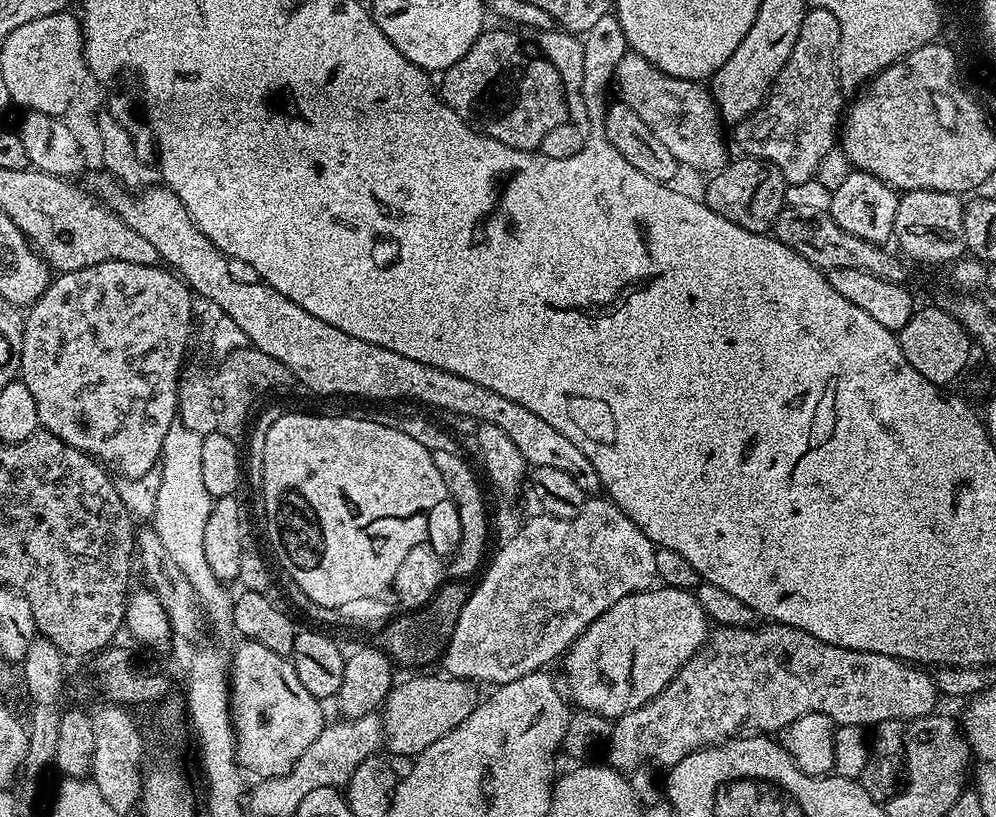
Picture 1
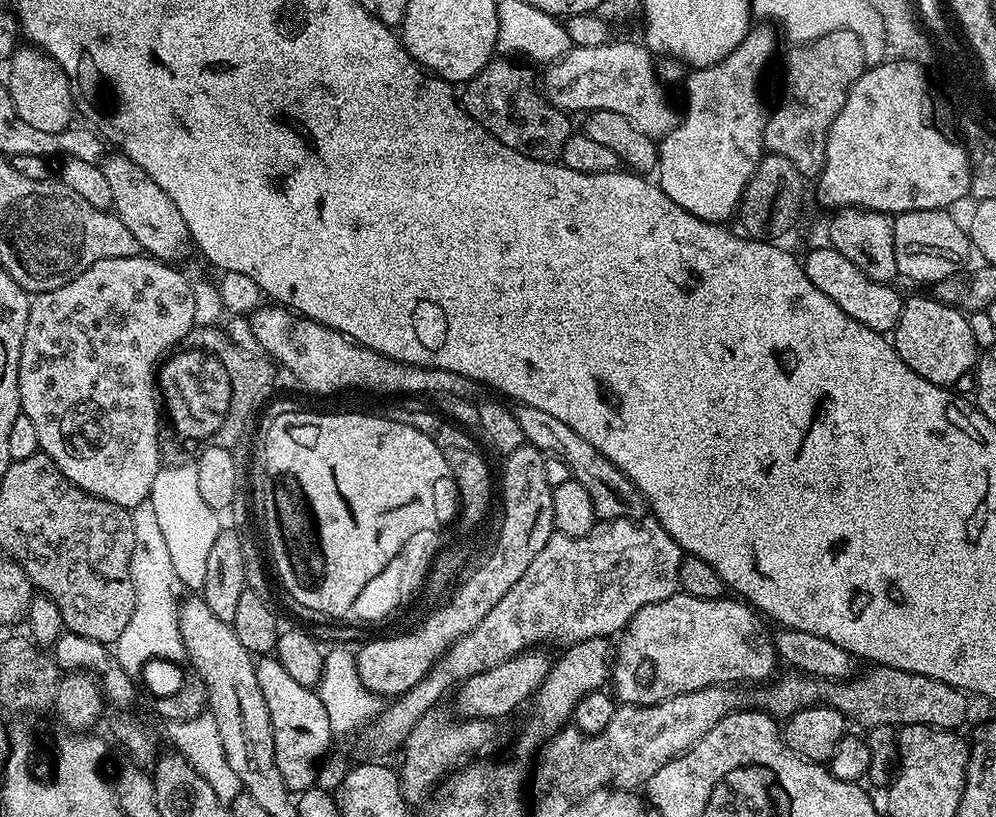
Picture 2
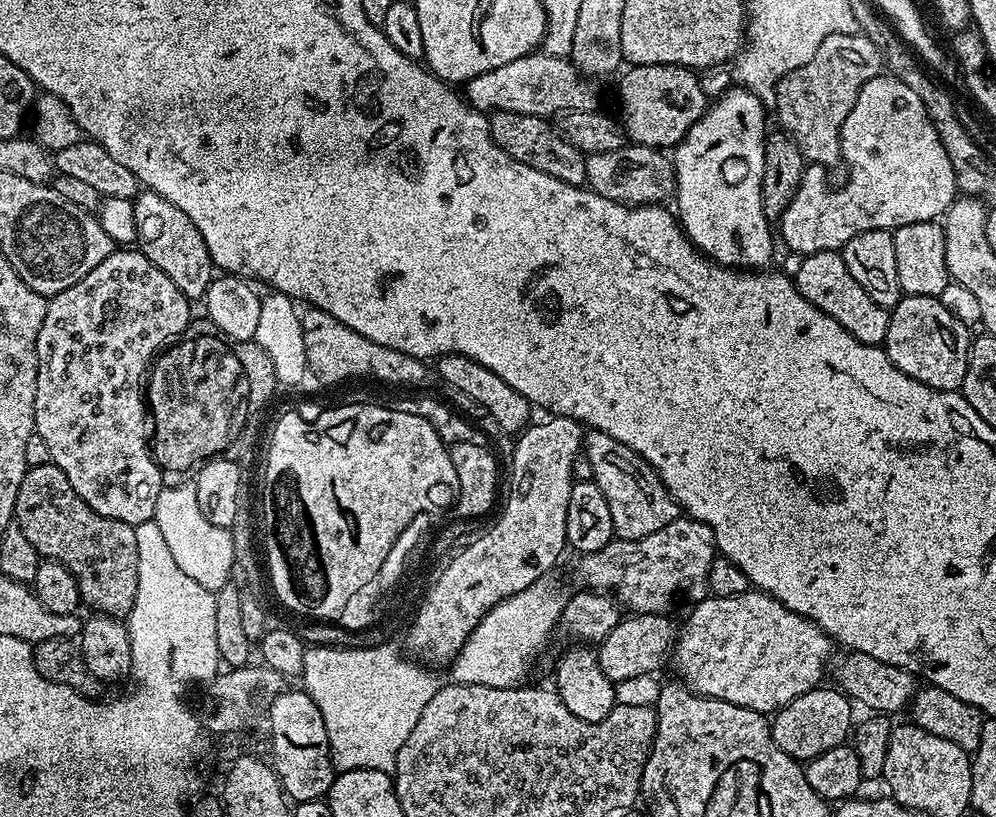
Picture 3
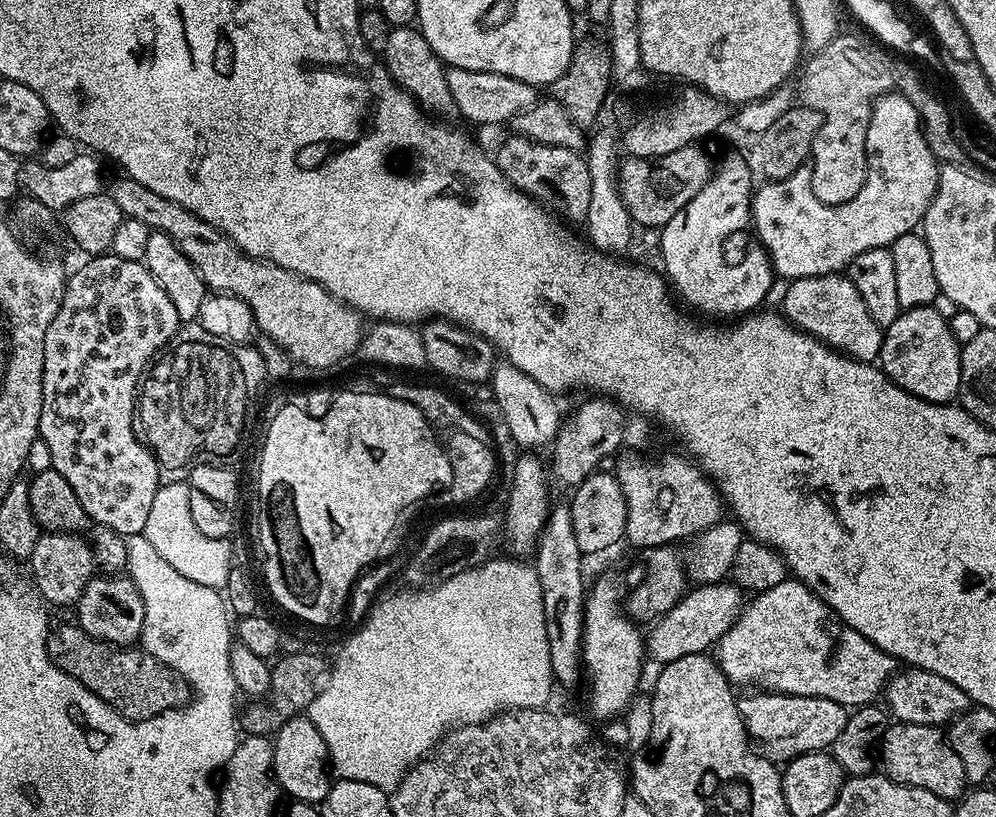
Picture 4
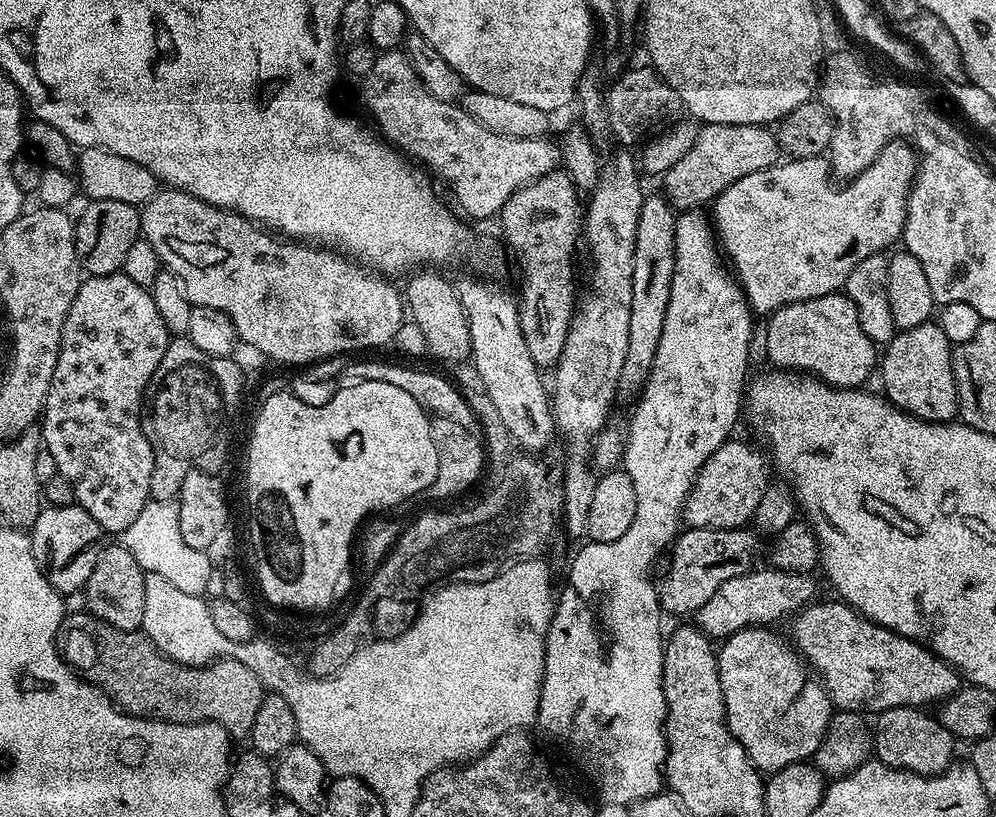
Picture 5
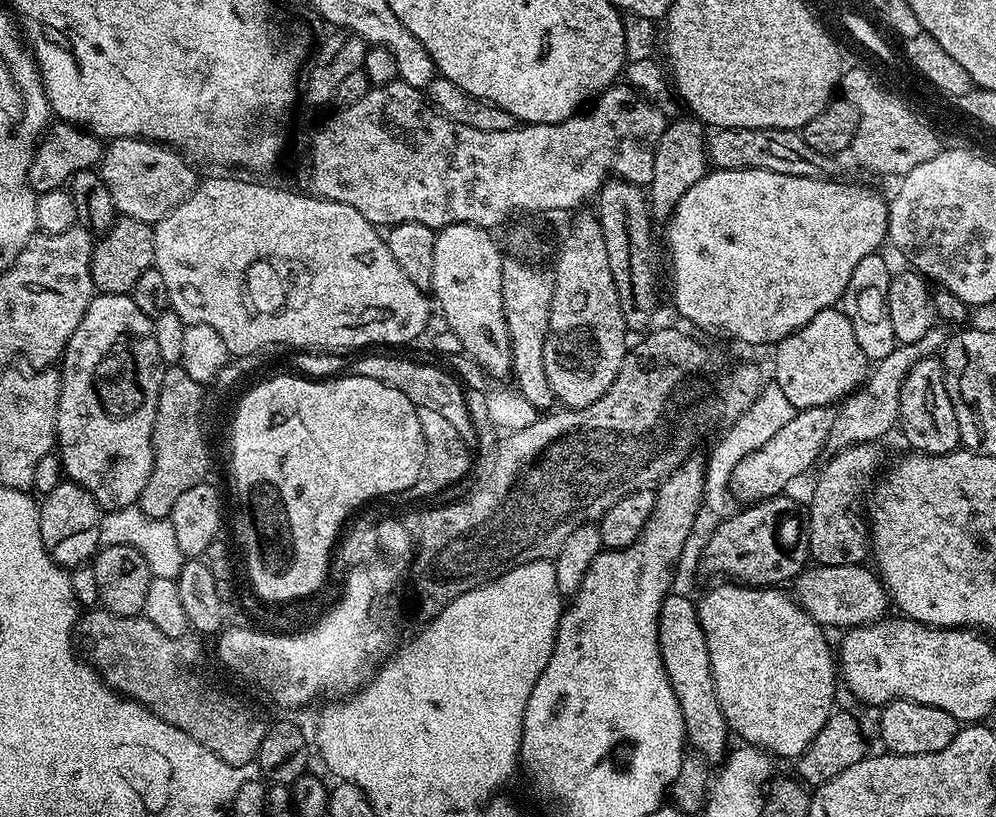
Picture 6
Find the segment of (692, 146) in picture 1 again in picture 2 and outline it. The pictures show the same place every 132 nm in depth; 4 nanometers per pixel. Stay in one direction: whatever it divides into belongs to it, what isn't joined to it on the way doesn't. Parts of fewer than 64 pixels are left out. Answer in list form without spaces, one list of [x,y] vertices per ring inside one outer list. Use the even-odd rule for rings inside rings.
[[[613,39],[602,46],[571,47],[559,60],[549,63],[542,72],[542,91],[554,107],[569,114],[587,114],[614,110],[630,118],[642,134],[662,138],[678,123],[678,108],[672,105],[660,76],[656,73],[653,53],[643,43]]]

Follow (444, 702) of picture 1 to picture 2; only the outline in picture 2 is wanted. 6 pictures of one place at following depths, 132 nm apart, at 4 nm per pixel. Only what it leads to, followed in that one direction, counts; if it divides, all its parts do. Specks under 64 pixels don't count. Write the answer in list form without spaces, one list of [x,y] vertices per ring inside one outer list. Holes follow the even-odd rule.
[[[547,651],[520,652],[506,662],[498,662],[498,666],[490,666],[490,670],[468,677],[459,685],[456,708],[461,713],[457,713],[464,718],[479,718],[489,722],[497,722],[503,716],[510,715],[519,704],[535,697],[536,691],[544,684],[544,679],[554,663],[553,657],[548,657],[544,652]]]

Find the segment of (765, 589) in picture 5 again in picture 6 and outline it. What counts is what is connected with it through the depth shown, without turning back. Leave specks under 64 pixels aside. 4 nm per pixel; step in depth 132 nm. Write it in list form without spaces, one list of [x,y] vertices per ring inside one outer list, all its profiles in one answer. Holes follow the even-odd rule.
[[[843,564],[842,566],[809,566],[796,577],[794,581],[794,599],[806,615],[814,618],[814,622],[823,626],[825,629],[840,628],[847,630],[856,628],[860,624],[874,624],[878,620],[885,619],[887,608],[890,608],[890,597],[884,583],[881,582],[879,575],[871,567],[864,564]]]

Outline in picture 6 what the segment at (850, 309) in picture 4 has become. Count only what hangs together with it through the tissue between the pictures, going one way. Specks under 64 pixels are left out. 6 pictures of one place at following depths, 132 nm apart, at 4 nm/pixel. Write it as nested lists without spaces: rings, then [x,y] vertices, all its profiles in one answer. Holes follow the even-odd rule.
[[[833,306],[814,314],[806,326],[791,332],[775,345],[776,376],[774,383],[786,394],[793,409],[827,408],[851,396],[865,383],[870,361],[862,354],[854,326],[839,307]]]

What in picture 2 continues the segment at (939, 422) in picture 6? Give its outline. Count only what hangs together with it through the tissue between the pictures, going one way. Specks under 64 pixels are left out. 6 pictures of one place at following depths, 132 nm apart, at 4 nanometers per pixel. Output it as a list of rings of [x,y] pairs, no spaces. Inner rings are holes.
[[[908,296],[902,306],[902,314],[890,339],[902,362],[914,370],[926,382],[941,386],[956,386],[964,375],[975,369],[978,359],[976,336],[972,324],[961,309],[952,308],[941,300],[928,296]],[[929,296],[929,297],[928,297]],[[968,319],[968,320],[967,320]]]

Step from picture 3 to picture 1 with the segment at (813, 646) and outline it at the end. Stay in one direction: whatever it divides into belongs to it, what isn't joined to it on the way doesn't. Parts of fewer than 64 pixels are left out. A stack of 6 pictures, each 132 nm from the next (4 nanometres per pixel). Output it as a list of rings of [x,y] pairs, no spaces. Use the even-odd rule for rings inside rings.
[[[653,586],[647,592],[635,592],[610,606],[586,630],[572,647],[564,652],[564,676],[568,679],[567,691],[577,709],[599,716],[619,718],[638,710],[653,700],[676,677],[678,670],[704,645],[710,635],[710,619],[699,605],[695,595],[686,590]]]

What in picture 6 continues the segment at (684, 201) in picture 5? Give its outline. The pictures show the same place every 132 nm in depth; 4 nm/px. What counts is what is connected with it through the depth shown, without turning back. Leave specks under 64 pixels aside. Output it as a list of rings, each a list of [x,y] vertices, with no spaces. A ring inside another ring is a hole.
[[[718,128],[707,133],[706,151],[709,165],[716,170],[757,168],[774,174],[819,177],[820,167],[826,164],[825,156],[810,150],[799,131],[787,128]]]

